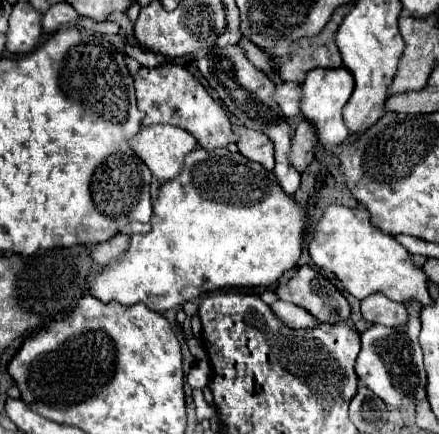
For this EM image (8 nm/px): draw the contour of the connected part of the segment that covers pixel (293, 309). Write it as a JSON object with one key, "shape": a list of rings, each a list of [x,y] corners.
{"shape":[[[277,299],[277,301],[271,305],[271,311],[275,313],[277,319],[281,319],[281,323],[285,323],[285,325],[291,327],[291,329],[305,329],[305,327],[317,325],[317,319],[315,319],[311,313],[307,313],[307,311],[303,311],[301,307],[291,305],[291,303],[287,303],[287,301],[279,301],[279,299]]]}

